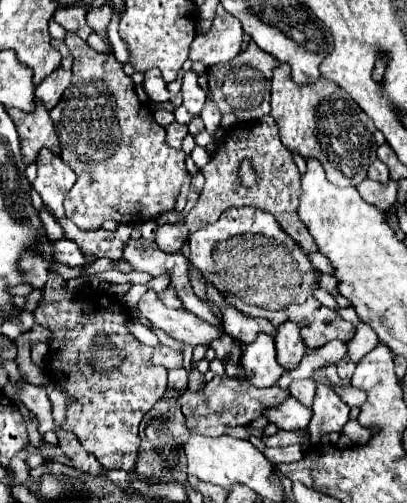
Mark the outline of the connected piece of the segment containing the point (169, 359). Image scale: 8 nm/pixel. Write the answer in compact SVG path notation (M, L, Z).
M165 345L159 347L159 349L155 349L151 361L153 361L155 365L163 365L163 367L167 367L167 369L183 367L183 355L177 353L177 351L173 351L173 349L169 349L169 347L165 347Z

